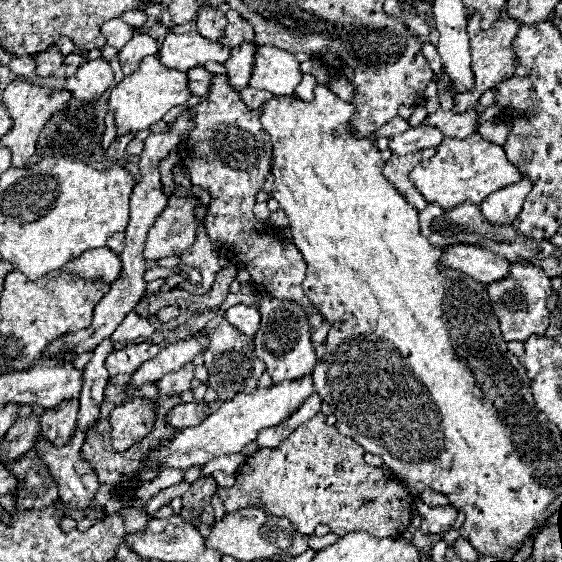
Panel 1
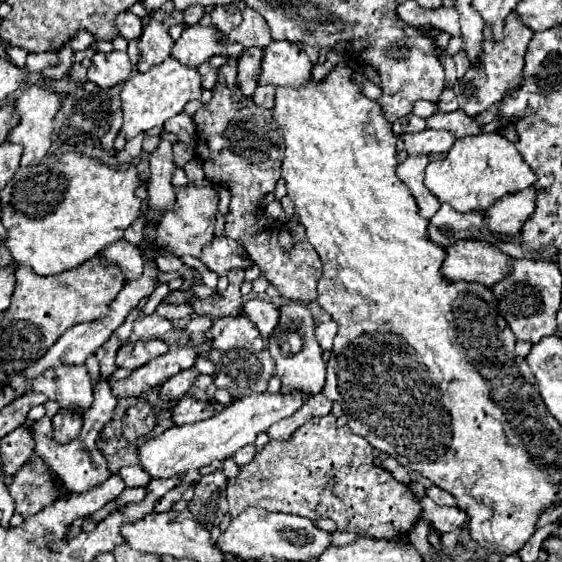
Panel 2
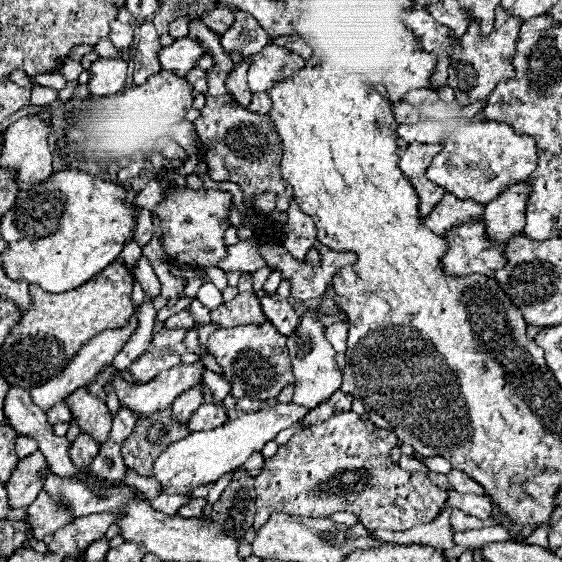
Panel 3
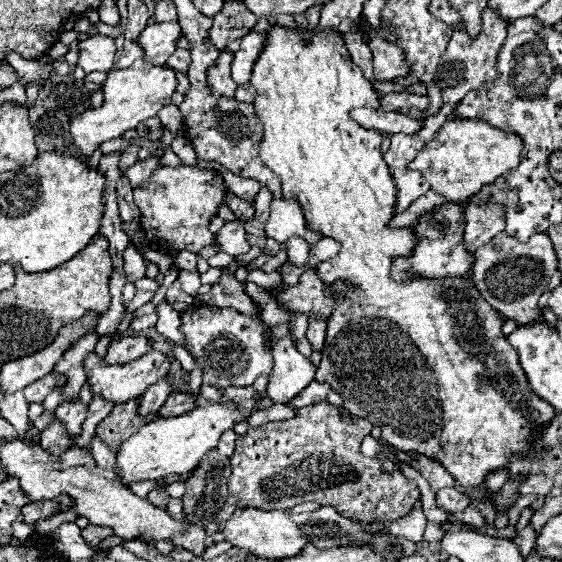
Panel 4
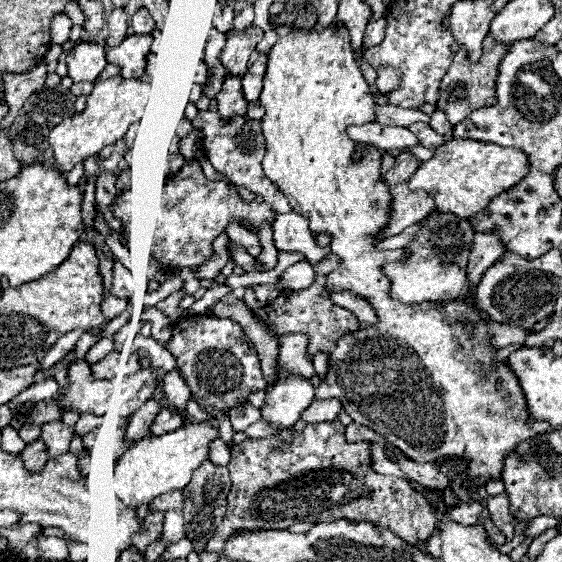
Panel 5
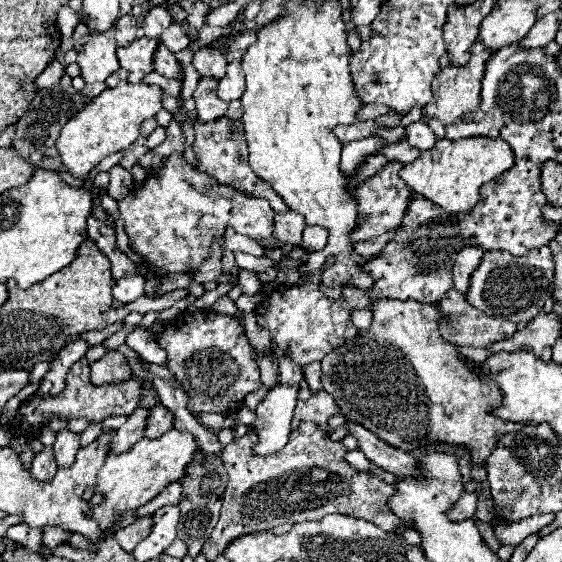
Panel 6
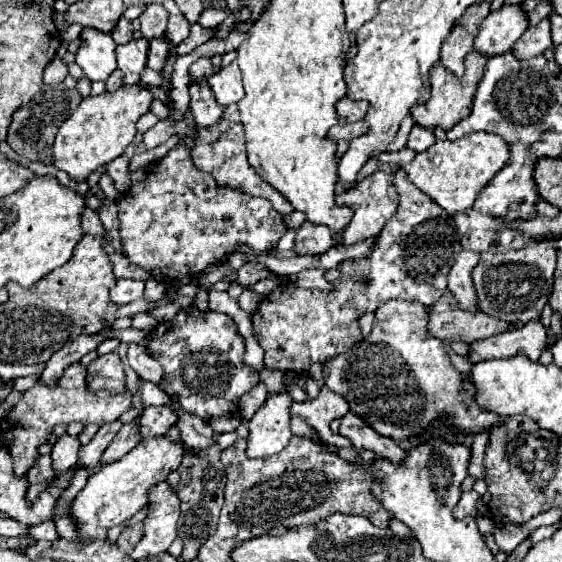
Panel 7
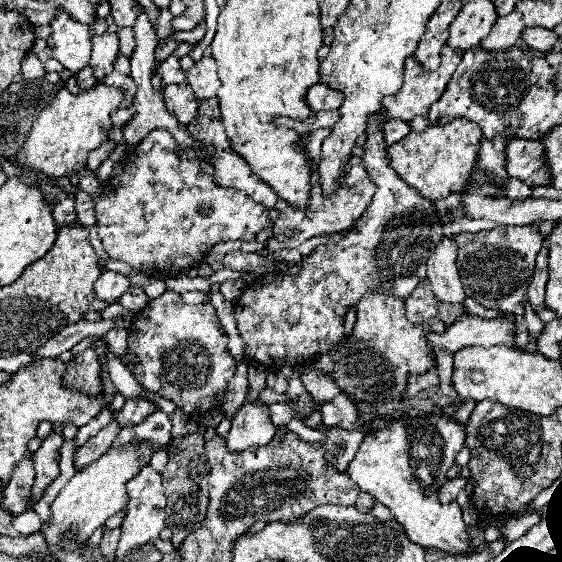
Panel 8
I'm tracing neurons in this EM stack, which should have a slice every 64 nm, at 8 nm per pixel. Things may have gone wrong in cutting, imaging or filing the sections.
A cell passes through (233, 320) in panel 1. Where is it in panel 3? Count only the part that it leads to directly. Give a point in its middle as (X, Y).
(280, 313)

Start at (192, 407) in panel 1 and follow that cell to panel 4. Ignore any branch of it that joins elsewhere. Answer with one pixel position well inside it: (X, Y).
(177, 405)

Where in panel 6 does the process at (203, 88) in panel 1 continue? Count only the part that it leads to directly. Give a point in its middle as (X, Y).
(166, 63)

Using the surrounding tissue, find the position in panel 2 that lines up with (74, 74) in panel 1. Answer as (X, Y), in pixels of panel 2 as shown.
(91, 68)

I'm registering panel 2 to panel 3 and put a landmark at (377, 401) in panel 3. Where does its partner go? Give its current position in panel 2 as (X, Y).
(358, 406)

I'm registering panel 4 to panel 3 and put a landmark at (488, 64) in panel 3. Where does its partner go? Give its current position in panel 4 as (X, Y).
(477, 60)

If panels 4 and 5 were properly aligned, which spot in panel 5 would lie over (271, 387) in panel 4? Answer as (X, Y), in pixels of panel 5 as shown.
(269, 402)

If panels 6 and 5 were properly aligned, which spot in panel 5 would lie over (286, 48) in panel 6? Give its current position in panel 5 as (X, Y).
(299, 50)

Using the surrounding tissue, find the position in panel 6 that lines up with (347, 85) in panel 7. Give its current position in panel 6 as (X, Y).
(347, 85)

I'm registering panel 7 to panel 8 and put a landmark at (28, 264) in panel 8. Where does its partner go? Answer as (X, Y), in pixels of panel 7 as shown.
(47, 269)

